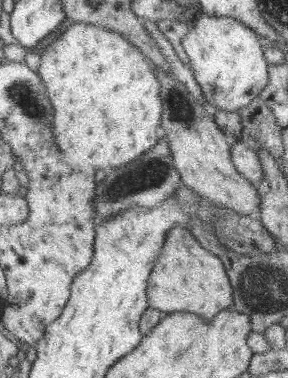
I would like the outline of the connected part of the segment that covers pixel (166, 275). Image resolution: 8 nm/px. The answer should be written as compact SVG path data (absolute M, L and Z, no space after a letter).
M176 225L170 229L164 249L158 255L156 267L148 279L148 296L151 308L170 313L194 313L212 320L220 312L233 308L234 287L232 287L226 269L220 257L204 249L190 229Z

